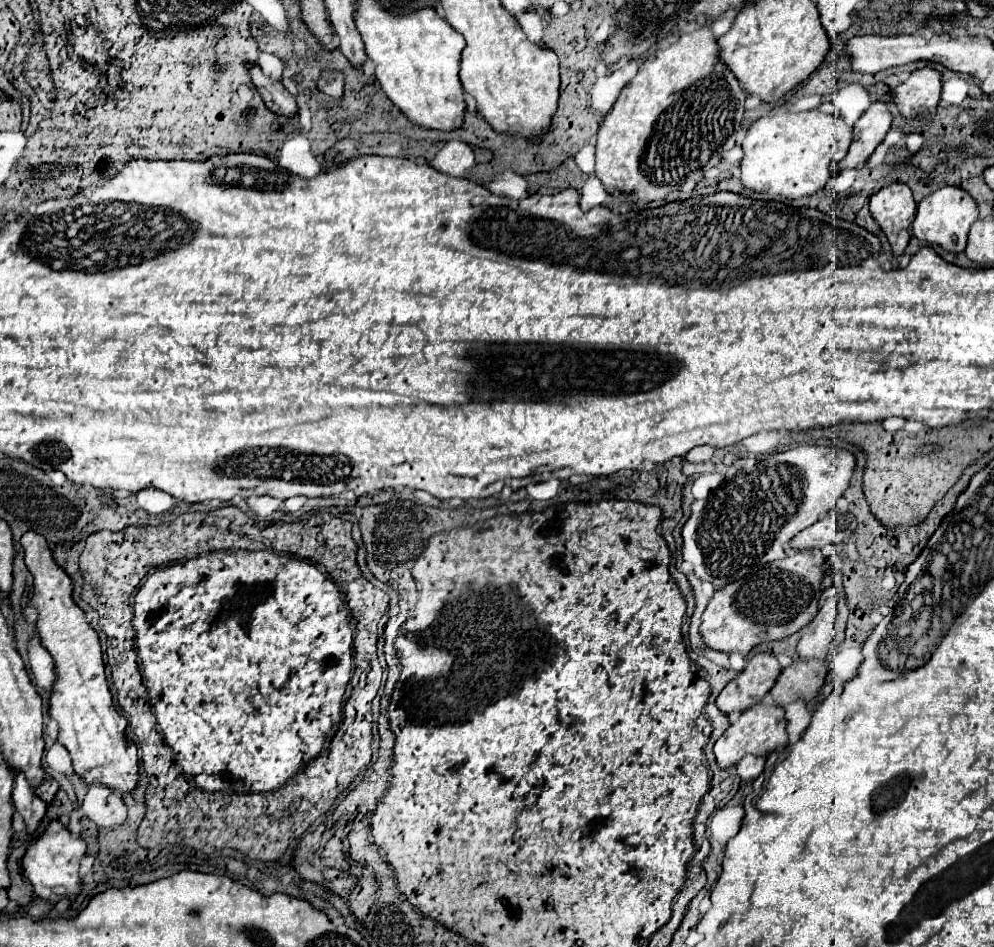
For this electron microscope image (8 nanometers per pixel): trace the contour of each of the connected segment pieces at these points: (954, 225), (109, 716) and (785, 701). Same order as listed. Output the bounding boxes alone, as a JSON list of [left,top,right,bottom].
[[912,185,978,253],[22,531,140,795],[770,661,828,707]]

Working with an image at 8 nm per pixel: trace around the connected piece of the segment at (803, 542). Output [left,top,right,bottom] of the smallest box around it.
[790,509,850,549]

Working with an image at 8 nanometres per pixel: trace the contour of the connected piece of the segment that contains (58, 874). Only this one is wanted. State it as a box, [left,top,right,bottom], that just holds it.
[22,821,86,903]

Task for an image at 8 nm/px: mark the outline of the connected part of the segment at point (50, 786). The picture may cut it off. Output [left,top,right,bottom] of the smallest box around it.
[34,779,58,805]

